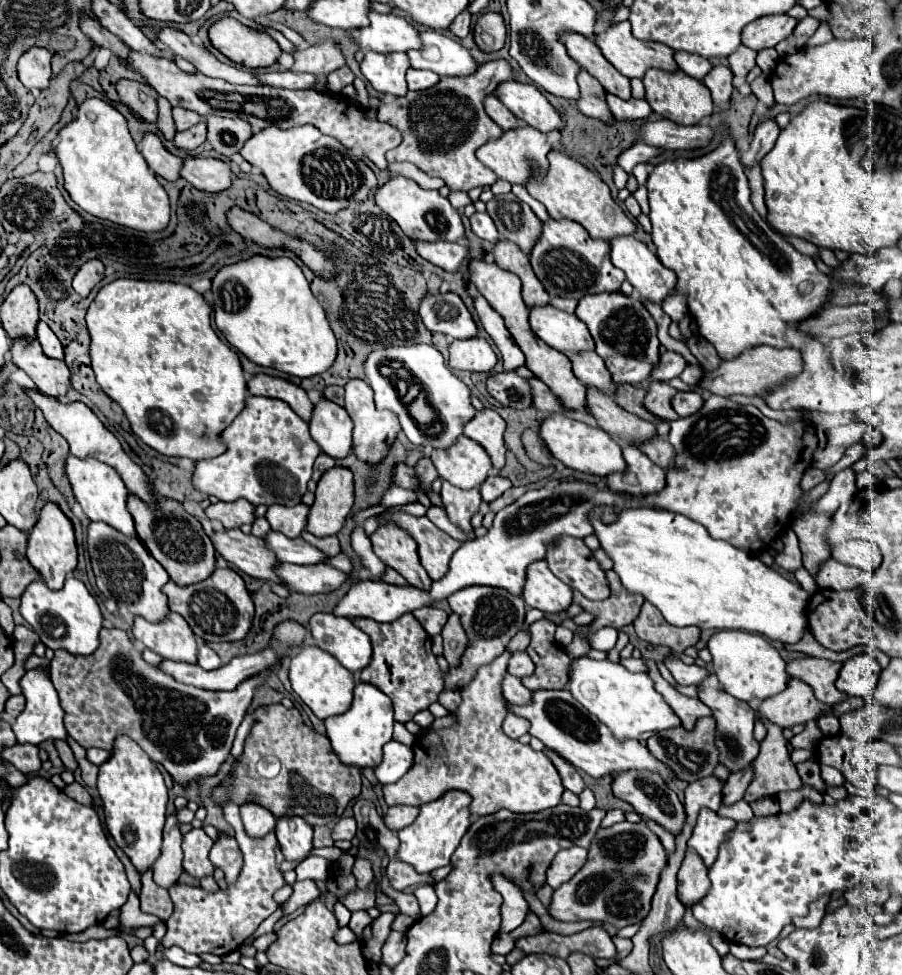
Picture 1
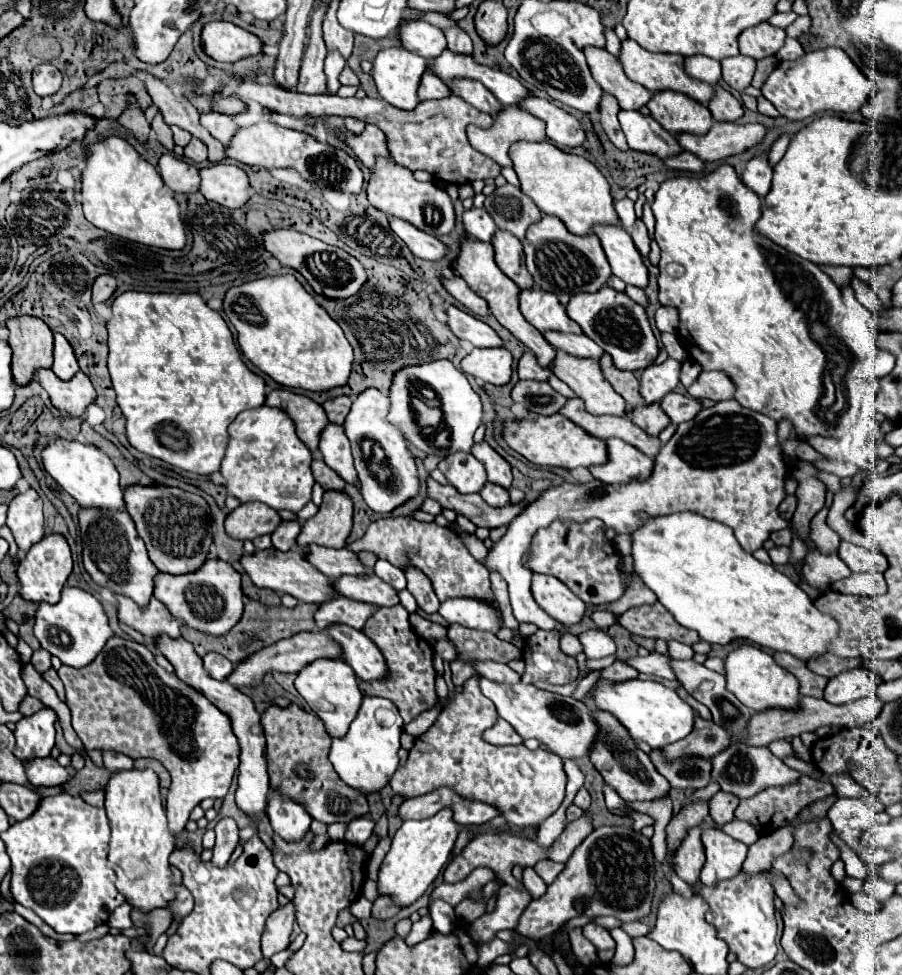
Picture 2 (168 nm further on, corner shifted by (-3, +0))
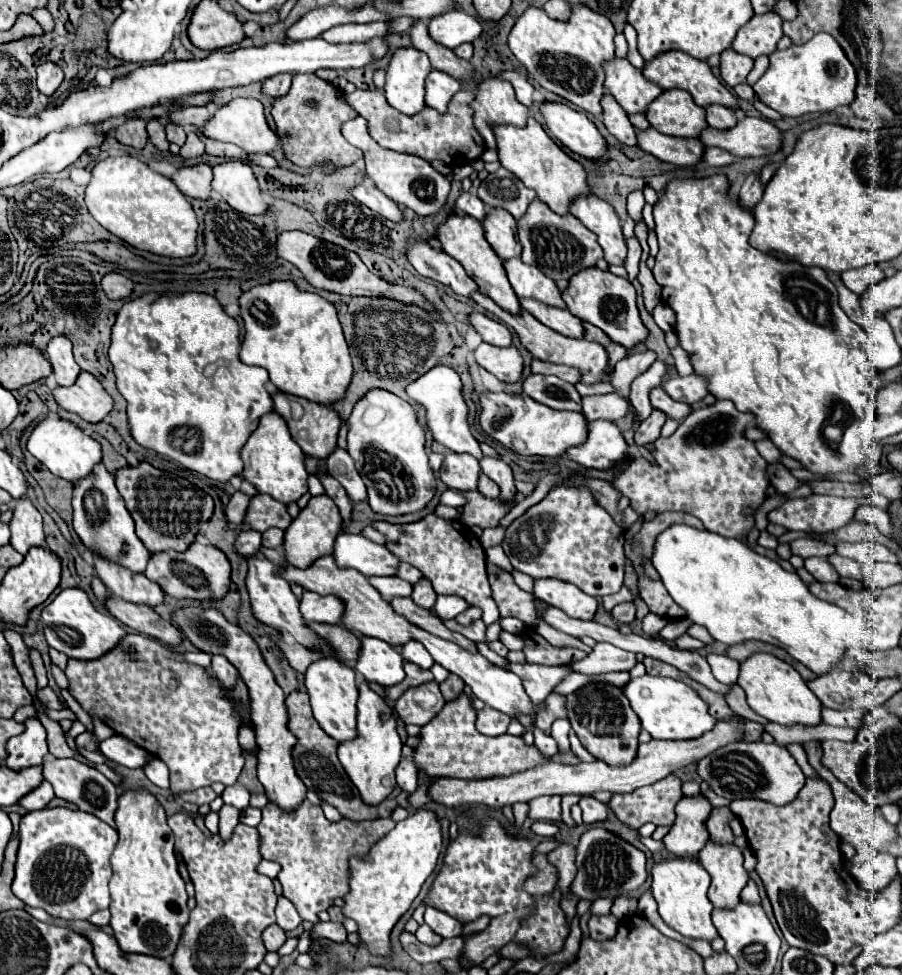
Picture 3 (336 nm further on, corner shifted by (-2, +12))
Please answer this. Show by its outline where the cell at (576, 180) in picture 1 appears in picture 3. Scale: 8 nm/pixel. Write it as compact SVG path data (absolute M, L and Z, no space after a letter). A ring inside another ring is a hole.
M529 117L527 127L515 127L515 125L499 125L495 127L497 137L497 151L499 151L499 163L515 173L525 187L531 187L537 191L537 197L547 203L557 215L569 215L571 201L581 195L591 195L589 185L589 173L585 167L569 157L555 141L543 131L543 127Z

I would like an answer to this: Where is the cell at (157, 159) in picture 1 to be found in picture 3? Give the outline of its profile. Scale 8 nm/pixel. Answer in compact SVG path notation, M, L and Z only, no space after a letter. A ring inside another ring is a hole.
M207 163L183 165L175 171L175 175L171 179L179 187L179 191L187 197L207 199L211 195L213 173L211 173L211 167Z

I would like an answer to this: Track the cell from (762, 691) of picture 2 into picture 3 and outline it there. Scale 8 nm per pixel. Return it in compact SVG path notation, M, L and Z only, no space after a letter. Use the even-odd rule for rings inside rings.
M755 653L747 657L747 661L743 661L739 667L737 683L745 691L749 707L755 713L767 717L769 721L775 721L781 725L795 725L795 723L817 725L821 723L823 705L819 705L819 699L815 697L815 693L811 693L807 683L789 663L777 659L771 653Z

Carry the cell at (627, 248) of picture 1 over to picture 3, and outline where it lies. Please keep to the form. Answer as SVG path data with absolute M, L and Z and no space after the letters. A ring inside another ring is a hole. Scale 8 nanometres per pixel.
M583 195L573 201L571 213L597 235L609 265L625 265L627 245L621 231L621 221L607 201L595 195Z

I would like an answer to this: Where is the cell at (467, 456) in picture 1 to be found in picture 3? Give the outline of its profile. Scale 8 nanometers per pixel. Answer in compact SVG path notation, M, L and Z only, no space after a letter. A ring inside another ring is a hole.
M449 453L441 465L441 481L455 491L477 489L477 479L481 475L479 461L469 453Z

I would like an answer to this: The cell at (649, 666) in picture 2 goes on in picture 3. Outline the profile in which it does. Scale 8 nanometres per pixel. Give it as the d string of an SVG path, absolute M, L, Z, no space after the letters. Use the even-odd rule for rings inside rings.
M597 643L597 649L593 649L585 659L571 663L571 667L577 673L587 673L587 675L595 675L595 673L609 673L609 671L629 671L637 665L637 655L631 651L623 651L611 643Z

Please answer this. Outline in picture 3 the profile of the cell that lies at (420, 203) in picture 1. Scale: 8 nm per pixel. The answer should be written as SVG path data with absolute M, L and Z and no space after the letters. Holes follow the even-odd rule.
M359 115L355 119L343 123L343 135L347 137L347 141L351 145L359 147L365 153L367 177L371 177L375 187L379 191L383 191L389 199L413 209L417 215L435 215L443 209L443 205L447 203L447 195L451 191L451 183L445 175L435 171L431 167L431 163L427 163L425 159L419 159L415 155L407 155L407 153L399 153L399 151L381 147L367 133L367 121L363 121L363 117L359 117Z

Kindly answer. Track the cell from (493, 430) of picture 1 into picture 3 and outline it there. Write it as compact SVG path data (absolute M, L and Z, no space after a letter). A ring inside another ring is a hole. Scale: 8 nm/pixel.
M483 455L483 459L479 463L481 463L481 471L501 487L499 499L503 499L503 501L513 499L517 491L515 491L515 485L513 485L511 467L501 457L487 457L487 455Z

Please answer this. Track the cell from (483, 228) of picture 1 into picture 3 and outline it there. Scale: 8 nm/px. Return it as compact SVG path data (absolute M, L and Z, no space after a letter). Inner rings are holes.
M461 193L461 197L457 199L457 207L461 211L465 211L467 215L475 217L477 221L485 221L485 217L487 217L485 203L477 195L473 195L473 193Z

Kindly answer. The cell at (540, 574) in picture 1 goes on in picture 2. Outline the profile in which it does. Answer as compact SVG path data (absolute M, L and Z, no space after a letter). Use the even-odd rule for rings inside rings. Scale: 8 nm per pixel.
M532 575L532 595L536 603L564 625L576 625L586 613L586 605L556 577Z

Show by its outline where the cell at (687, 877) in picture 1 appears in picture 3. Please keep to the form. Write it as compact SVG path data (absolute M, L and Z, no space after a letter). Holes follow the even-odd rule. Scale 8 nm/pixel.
M703 795L683 797L677 803L675 823L663 837L663 843L671 855L695 857L703 849L703 845L709 841L705 823L711 809L711 803Z

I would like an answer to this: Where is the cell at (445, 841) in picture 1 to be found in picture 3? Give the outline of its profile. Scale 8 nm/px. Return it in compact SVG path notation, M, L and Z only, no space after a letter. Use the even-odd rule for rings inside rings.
M419 809L407 819L399 821L375 847L367 853L363 861L351 859L351 879L349 893L343 897L345 917L351 917L359 925L359 937L367 943L369 951L375 955L389 953L389 933L399 917L411 907L413 899L419 895L423 883L431 877L437 867L441 853L441 823L433 811Z

